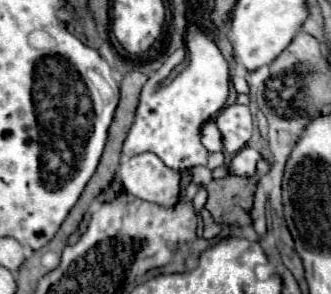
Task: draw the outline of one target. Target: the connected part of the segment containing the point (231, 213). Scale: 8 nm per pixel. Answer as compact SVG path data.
M255 173L255 177L243 179L243 177L225 177L225 179L213 179L207 185L207 203L205 209L211 213L211 217L221 225L239 225L249 227L251 225L251 205L253 205L253 193L255 185L263 173Z

